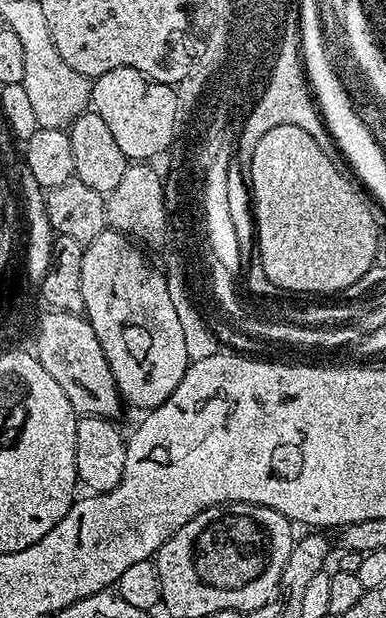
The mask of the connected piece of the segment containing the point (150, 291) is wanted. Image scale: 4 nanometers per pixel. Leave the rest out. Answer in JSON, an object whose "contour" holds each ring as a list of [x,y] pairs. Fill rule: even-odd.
{"contour":[[[107,228],[96,240],[85,243],[84,264],[80,264],[80,284],[84,292],[86,309],[84,316],[92,324],[104,354],[114,372],[119,393],[127,403],[139,406],[142,412],[154,410],[172,392],[176,384],[184,380],[184,372],[190,367],[190,357],[184,349],[184,331],[180,328],[180,316],[176,316],[176,304],[172,287],[166,283],[166,275],[154,267],[127,235]]]}

